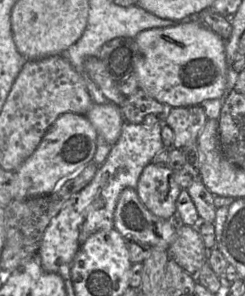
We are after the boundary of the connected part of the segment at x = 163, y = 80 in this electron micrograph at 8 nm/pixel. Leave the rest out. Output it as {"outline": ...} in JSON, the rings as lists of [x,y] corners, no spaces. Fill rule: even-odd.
{"outline":[[[192,18],[175,25],[143,30],[135,36],[137,62],[134,69],[139,89],[160,103],[171,107],[200,105],[205,100],[223,98],[226,95],[228,65],[225,59],[225,40],[211,29]]]}

